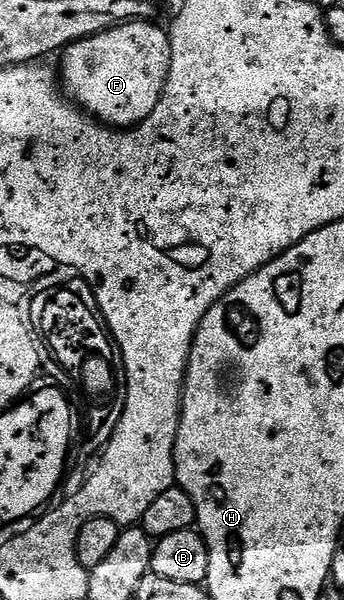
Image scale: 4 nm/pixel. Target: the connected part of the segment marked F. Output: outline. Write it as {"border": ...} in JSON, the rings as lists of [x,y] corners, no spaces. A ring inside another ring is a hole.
{"border":[[[135,20],[69,44],[62,53],[64,59],[62,84],[64,80],[63,87],[66,92],[68,87],[67,95],[89,116],[105,126],[123,130],[141,124],[156,109],[162,98],[172,61],[172,41],[169,33],[165,29],[163,32],[158,25],[159,23],[147,20]]]}

